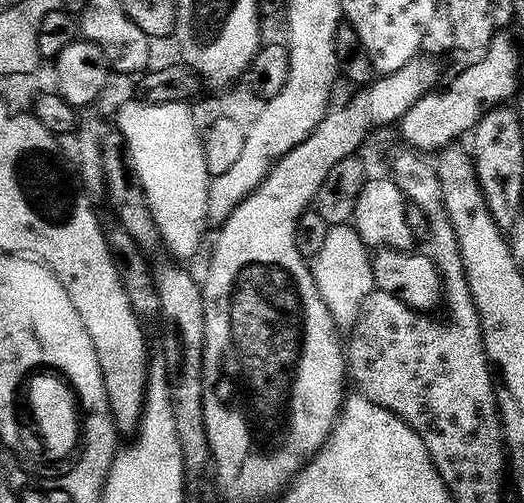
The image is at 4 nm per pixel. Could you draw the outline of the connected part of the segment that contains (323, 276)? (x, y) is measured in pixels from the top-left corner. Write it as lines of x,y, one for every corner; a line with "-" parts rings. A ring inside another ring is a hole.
328,227
325,247
313,261
315,285
327,309
335,318
336,325
353,326
363,311
363,301
375,288
373,256
354,227

